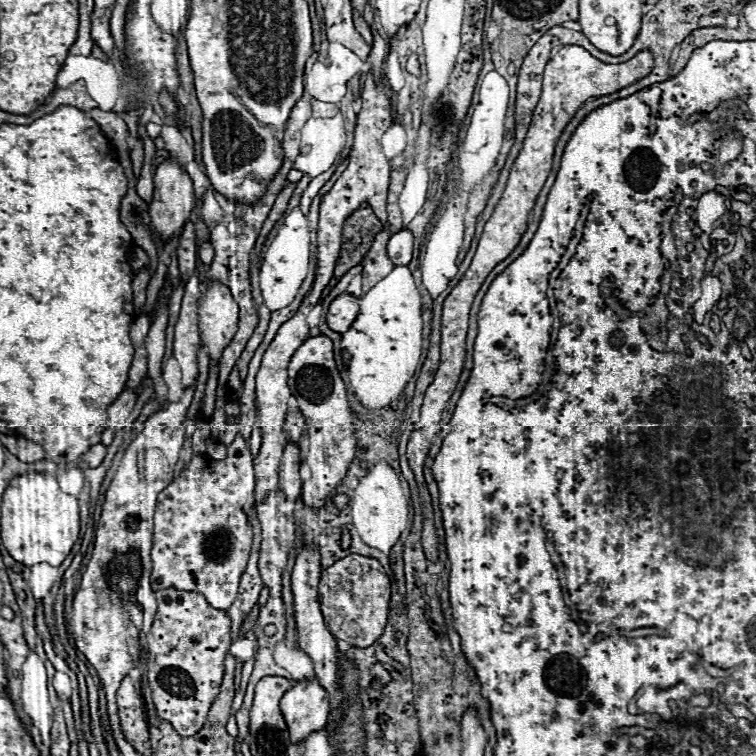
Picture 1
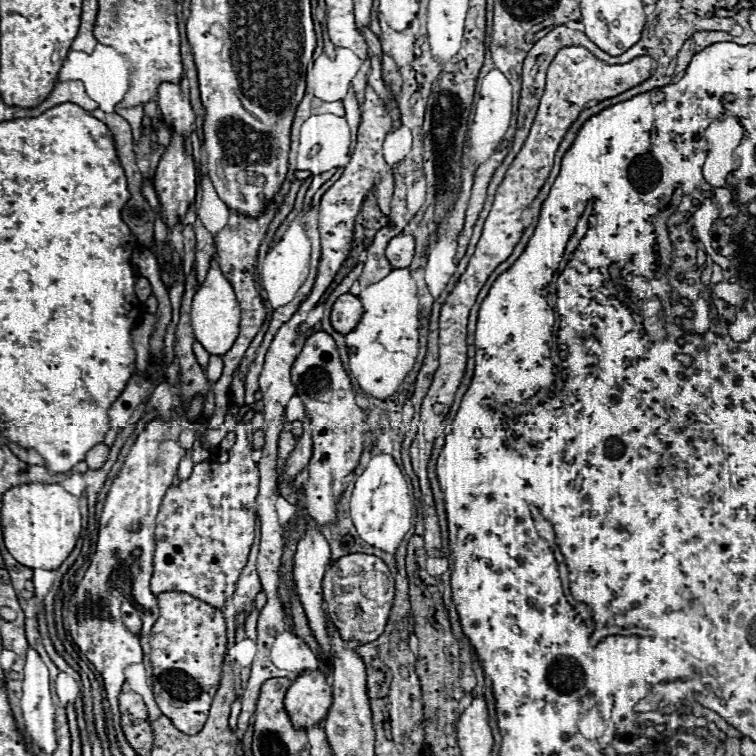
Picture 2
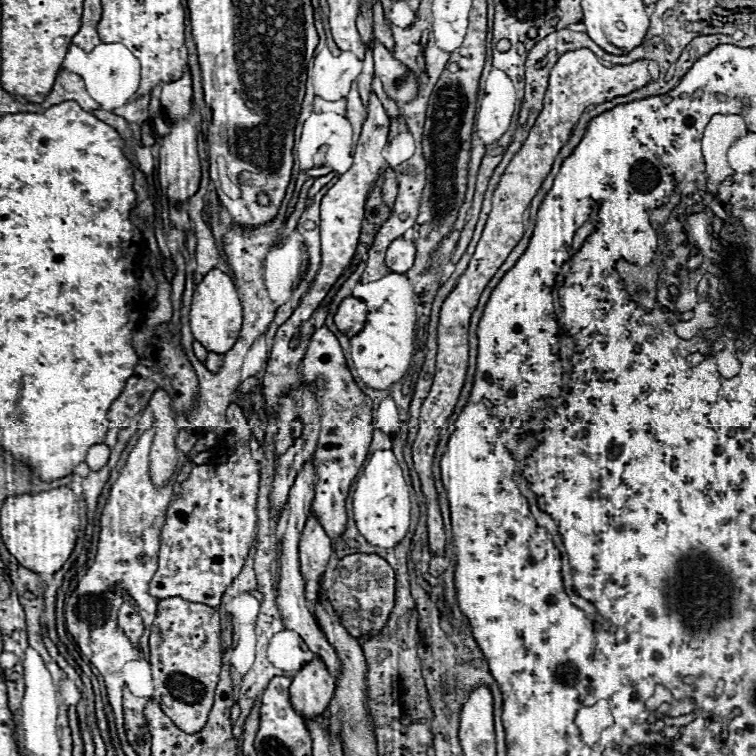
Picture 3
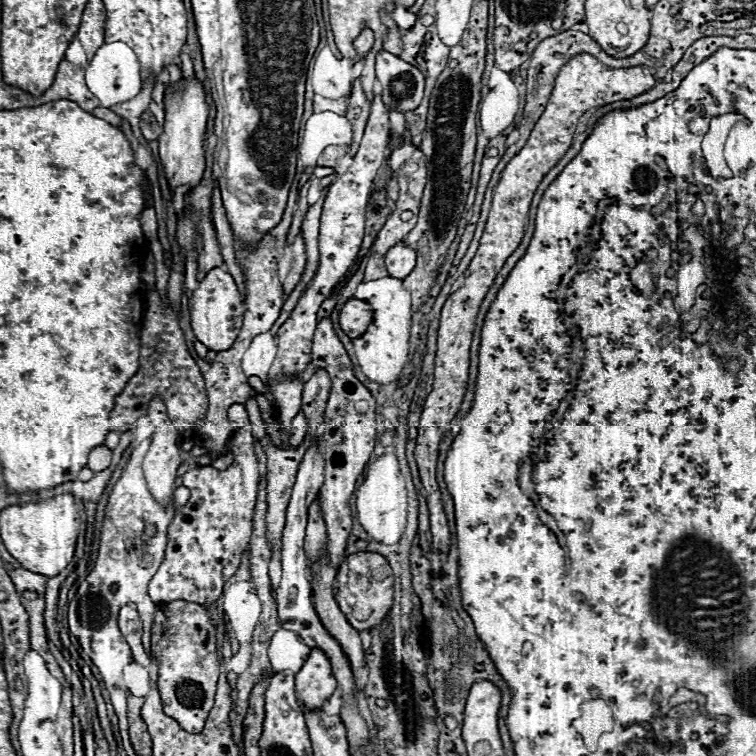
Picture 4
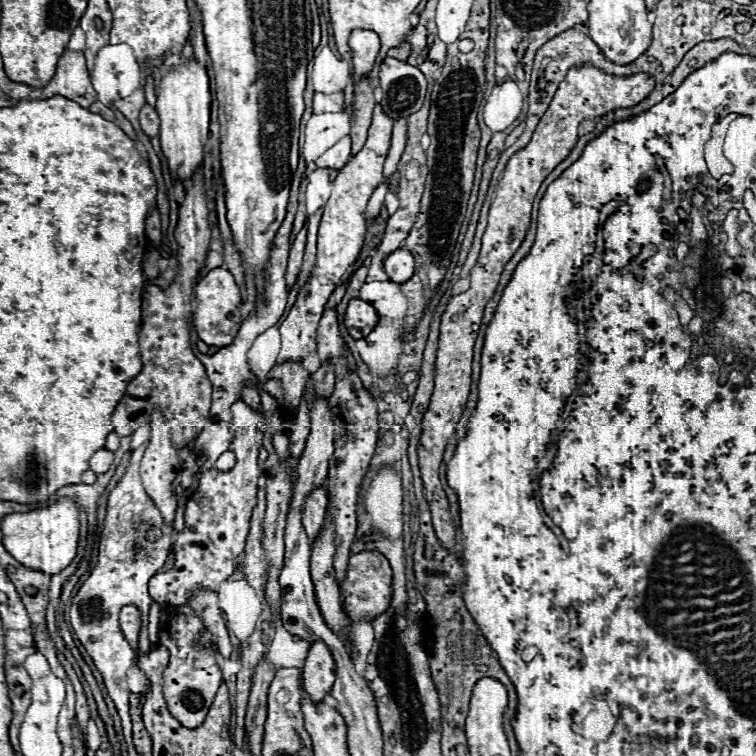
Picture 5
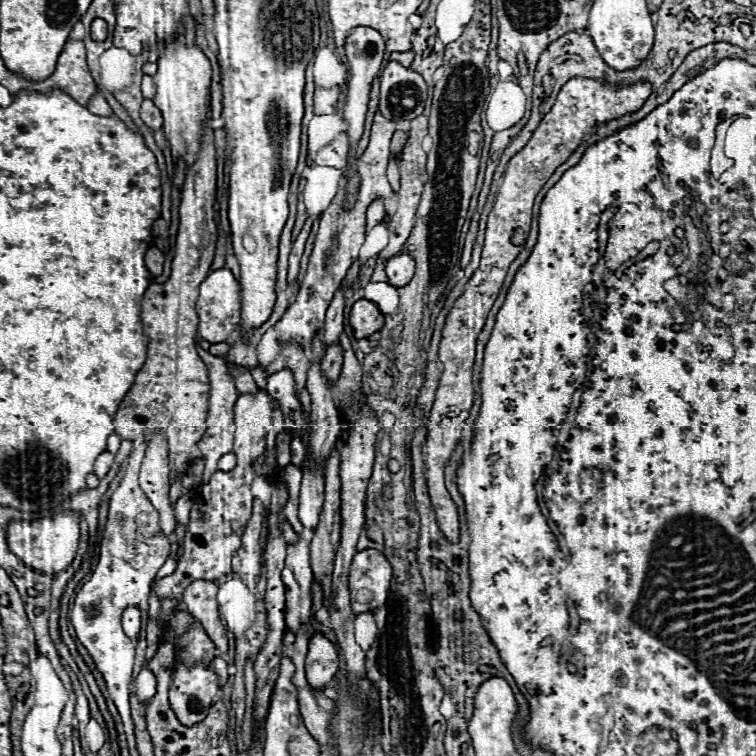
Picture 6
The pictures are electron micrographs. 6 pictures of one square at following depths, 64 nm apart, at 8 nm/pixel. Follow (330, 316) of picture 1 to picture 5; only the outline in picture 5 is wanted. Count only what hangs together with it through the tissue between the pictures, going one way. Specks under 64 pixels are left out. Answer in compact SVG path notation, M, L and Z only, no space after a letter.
M360 298L348 302L344 312L344 326L352 338L364 338L364 334L372 332L372 326L376 326L376 322L378 314L370 302L364 302Z

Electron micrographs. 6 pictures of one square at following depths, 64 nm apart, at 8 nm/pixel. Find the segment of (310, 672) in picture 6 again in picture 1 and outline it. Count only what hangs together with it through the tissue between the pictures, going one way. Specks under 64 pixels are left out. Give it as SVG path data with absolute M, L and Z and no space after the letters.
M316 678L302 680L282 696L280 710L288 724L290 742L300 744L308 734L326 726L330 716L328 694L324 694L324 688Z

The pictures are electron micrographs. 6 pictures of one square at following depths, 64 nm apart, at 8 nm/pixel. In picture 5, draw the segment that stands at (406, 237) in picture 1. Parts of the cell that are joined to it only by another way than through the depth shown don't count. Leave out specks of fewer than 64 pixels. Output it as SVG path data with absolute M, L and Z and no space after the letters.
M398 248L384 260L386 274L392 278L392 282L406 282L414 274L414 256L406 248Z

